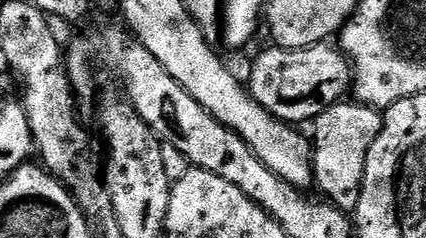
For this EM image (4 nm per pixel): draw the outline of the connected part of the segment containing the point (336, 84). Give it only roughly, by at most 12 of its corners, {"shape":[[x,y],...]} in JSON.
{"shape":[[323,43],[269,47],[251,99],[278,121],[312,123],[352,85]]}

